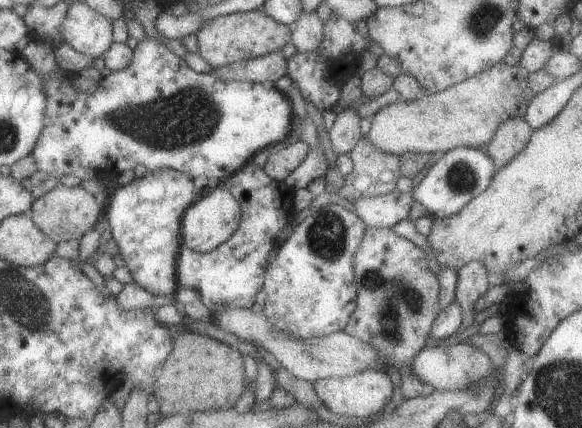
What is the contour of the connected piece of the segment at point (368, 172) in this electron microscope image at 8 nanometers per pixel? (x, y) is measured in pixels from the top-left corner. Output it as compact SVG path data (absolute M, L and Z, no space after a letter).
M361 136L355 147L347 154L352 161L352 172L348 177L345 191L348 192L351 199L357 196L378 196L396 189L395 183L400 177L399 155L382 152L368 140L367 136Z

